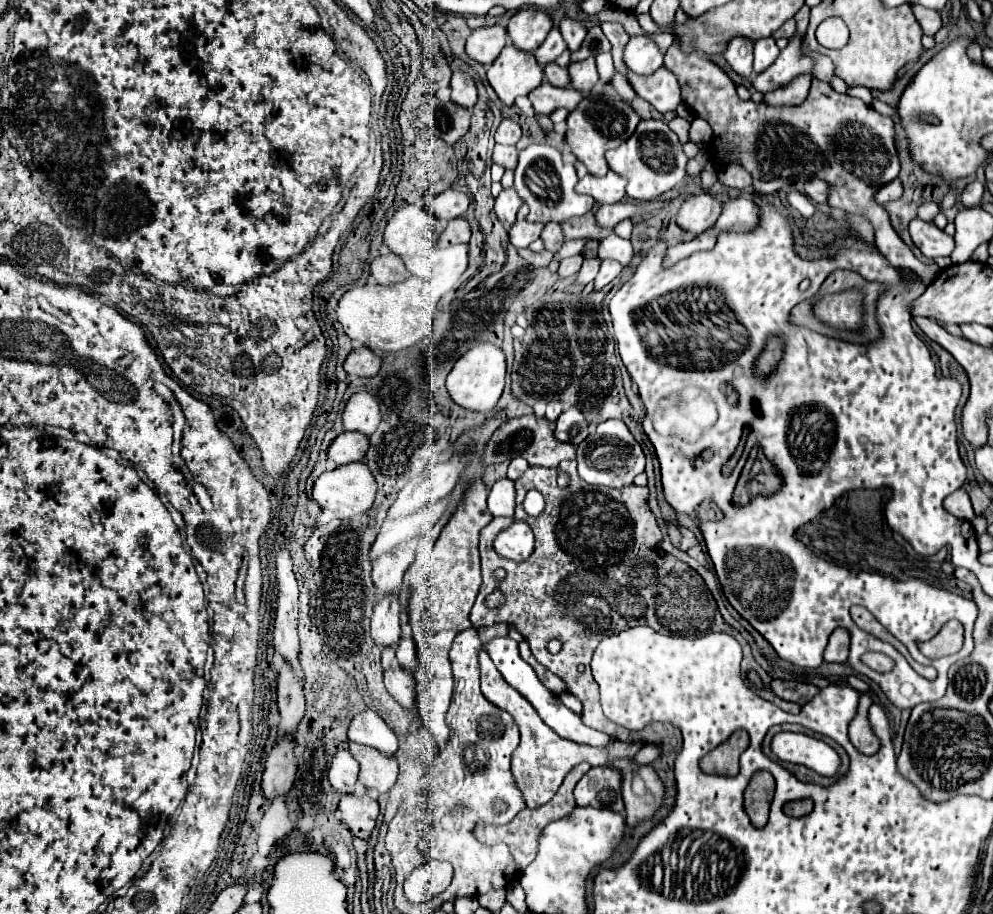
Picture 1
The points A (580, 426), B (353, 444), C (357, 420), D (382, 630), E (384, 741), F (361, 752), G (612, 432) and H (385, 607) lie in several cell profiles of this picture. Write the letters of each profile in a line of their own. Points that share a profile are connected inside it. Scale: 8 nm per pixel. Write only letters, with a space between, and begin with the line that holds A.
A
B
C
D H
E
F
G

